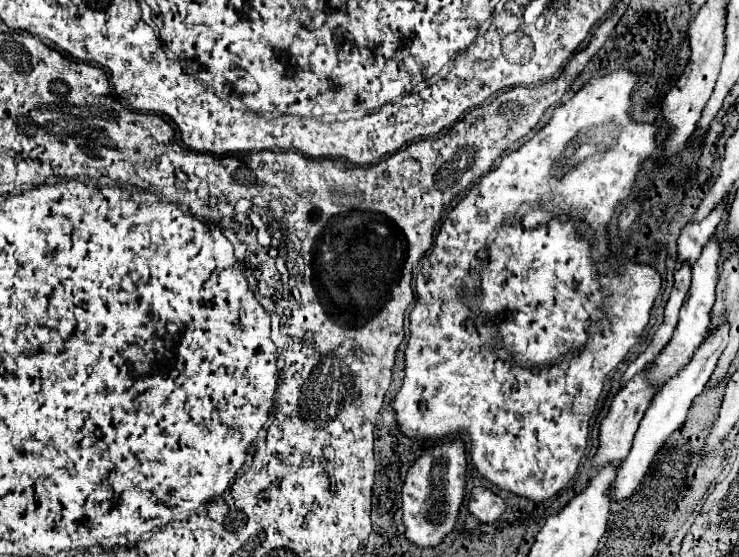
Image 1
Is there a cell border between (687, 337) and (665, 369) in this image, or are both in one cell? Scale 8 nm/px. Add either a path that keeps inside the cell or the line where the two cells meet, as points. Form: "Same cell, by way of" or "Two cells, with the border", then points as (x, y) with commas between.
Same cell, by way of (683, 355)

